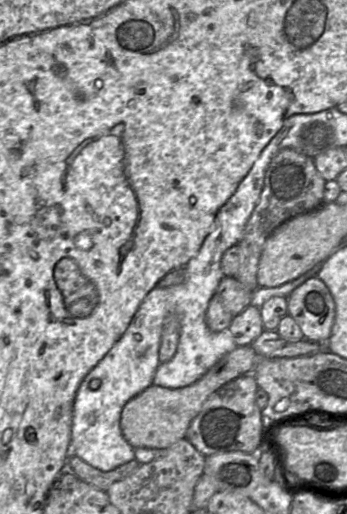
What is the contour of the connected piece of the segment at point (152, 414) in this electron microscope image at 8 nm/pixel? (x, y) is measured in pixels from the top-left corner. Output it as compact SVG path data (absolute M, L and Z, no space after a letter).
M251 345L238 346L224 355L192 385L171 389L152 384L130 399L123 407L120 418L123 437L134 449L169 448L177 441L186 438L190 423L212 393L239 376L252 373L259 359Z

